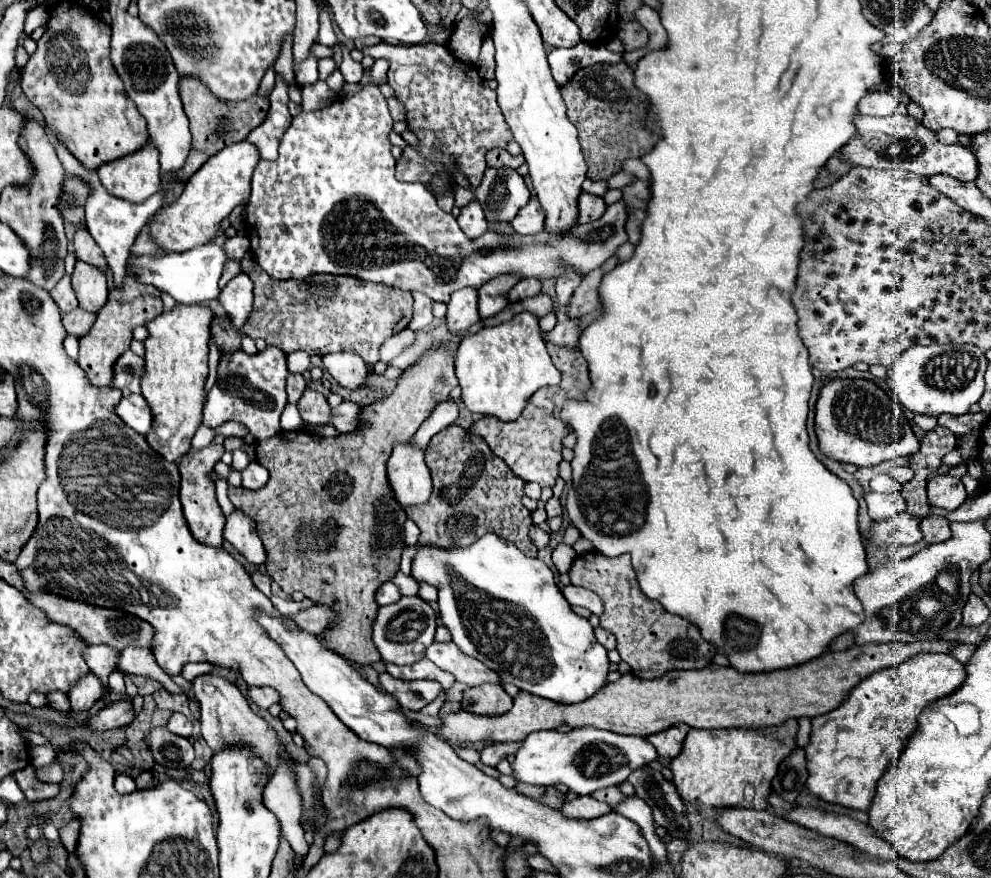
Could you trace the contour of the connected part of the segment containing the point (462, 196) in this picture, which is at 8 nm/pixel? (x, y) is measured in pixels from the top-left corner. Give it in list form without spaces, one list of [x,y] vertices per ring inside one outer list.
[[[456,186],[454,192],[454,205],[462,209],[462,207],[466,206],[470,201],[476,199],[476,196],[468,189],[465,189],[461,186]]]

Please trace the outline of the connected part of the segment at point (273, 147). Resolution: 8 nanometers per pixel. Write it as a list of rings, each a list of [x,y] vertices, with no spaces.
[[[276,75],[276,87],[270,93],[270,111],[268,111],[264,123],[258,125],[248,135],[248,141],[258,147],[260,157],[268,159],[268,161],[276,161],[282,135],[286,133],[288,125],[292,123],[292,115],[287,106],[290,100],[288,87],[286,79]]]

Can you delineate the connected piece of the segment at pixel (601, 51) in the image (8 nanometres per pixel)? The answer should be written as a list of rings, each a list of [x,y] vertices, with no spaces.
[[[578,43],[574,47],[556,47],[548,53],[548,63],[552,69],[552,77],[558,85],[564,85],[572,73],[592,63],[620,63],[622,53],[614,53],[604,45],[588,45]]]

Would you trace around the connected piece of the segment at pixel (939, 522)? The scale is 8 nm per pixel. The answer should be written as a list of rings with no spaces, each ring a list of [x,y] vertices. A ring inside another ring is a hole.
[[[932,513],[932,515],[924,517],[920,523],[920,529],[922,529],[926,543],[942,543],[950,537],[950,523],[942,515]]]

